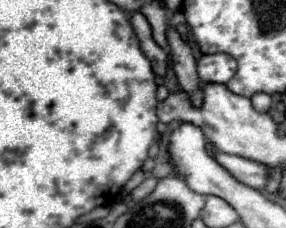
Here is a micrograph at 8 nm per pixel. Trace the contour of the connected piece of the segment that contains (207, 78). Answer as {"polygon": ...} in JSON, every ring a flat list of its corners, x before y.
{"polygon":[[210,54,198,60,198,76,204,84,226,84,236,72,236,60,228,54]]}

